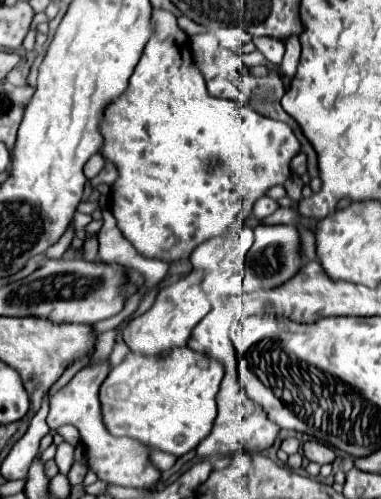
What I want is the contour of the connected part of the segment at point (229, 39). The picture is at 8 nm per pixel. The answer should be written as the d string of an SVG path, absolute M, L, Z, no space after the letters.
M227 26L227 28L219 30L217 38L219 38L219 44L223 48L229 48L229 50L239 50L245 42L251 40L251 36L239 26Z

